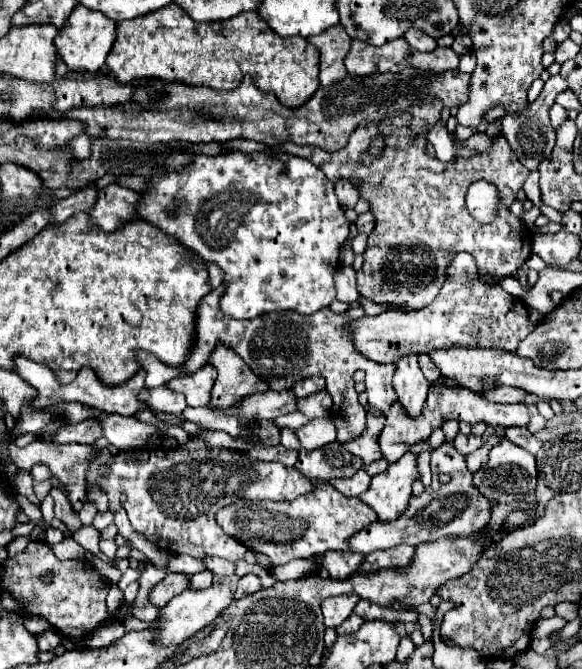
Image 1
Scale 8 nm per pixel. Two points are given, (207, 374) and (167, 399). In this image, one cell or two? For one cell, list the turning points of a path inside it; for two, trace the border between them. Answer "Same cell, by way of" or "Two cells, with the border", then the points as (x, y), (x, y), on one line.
Two cells, with the border (166, 385), (166, 387), (169, 387), (171, 390), (173, 390), (173, 392), (180, 392), (183, 396), (185, 396), (188, 407)

